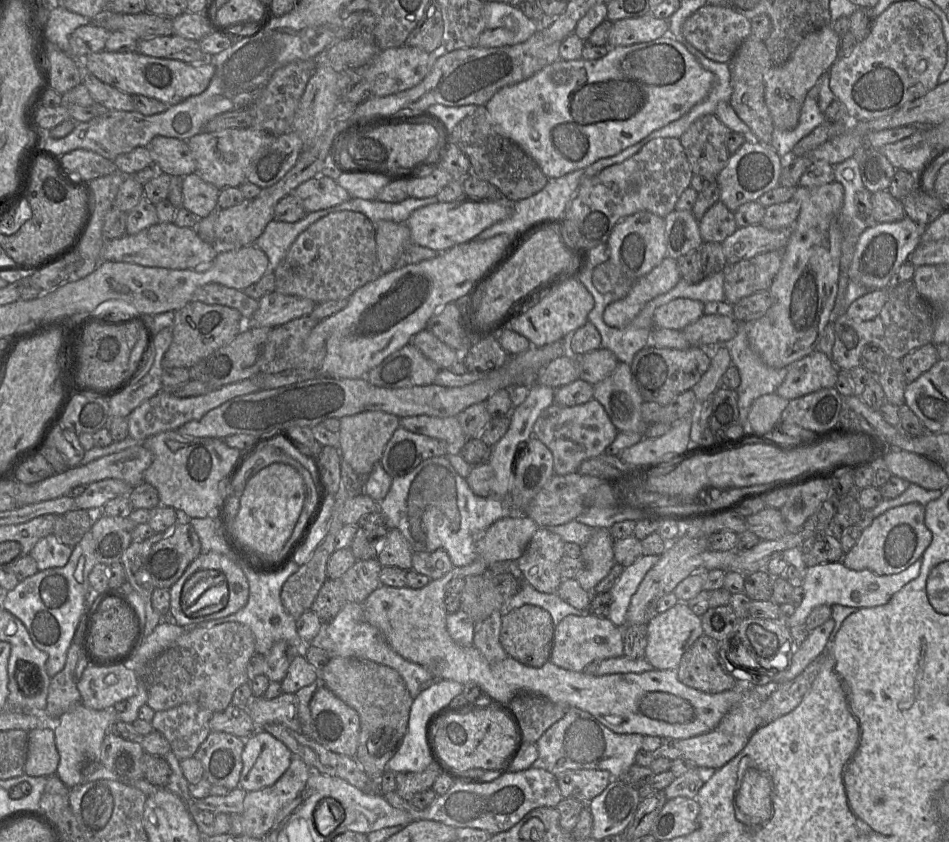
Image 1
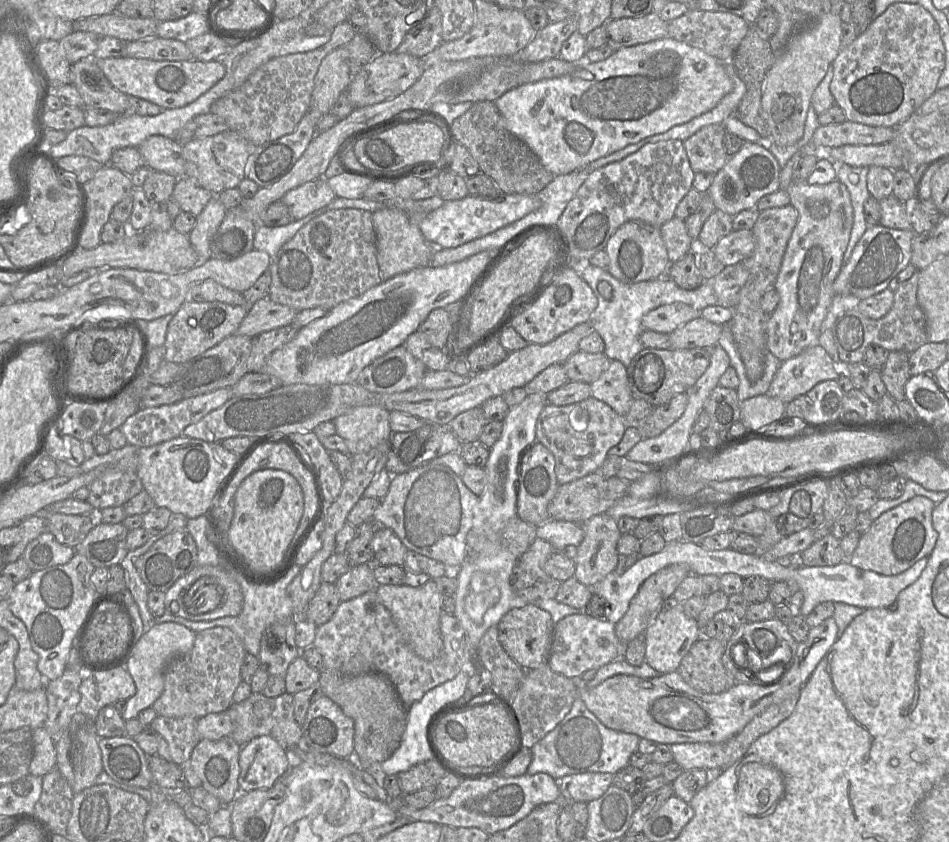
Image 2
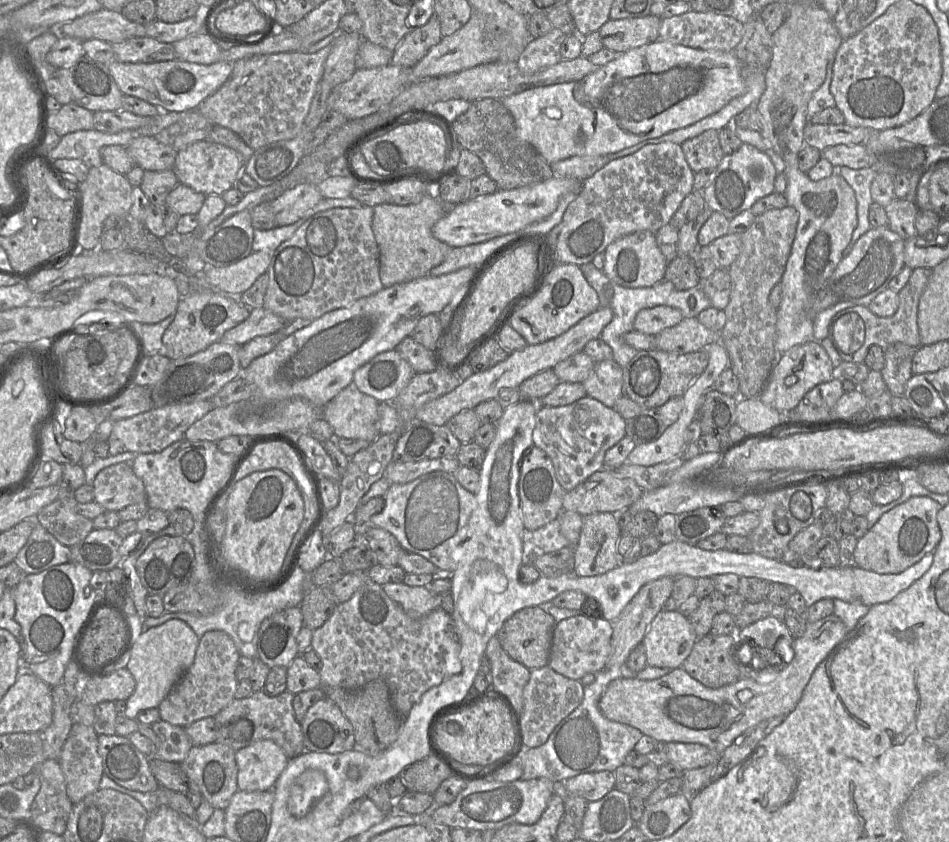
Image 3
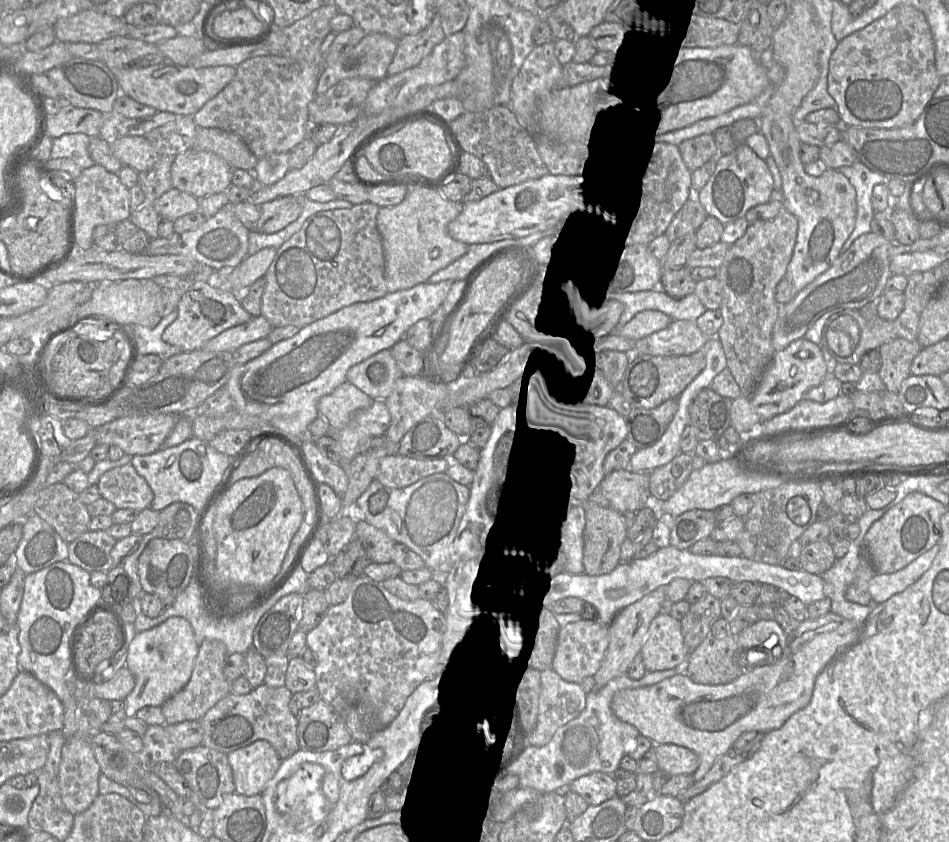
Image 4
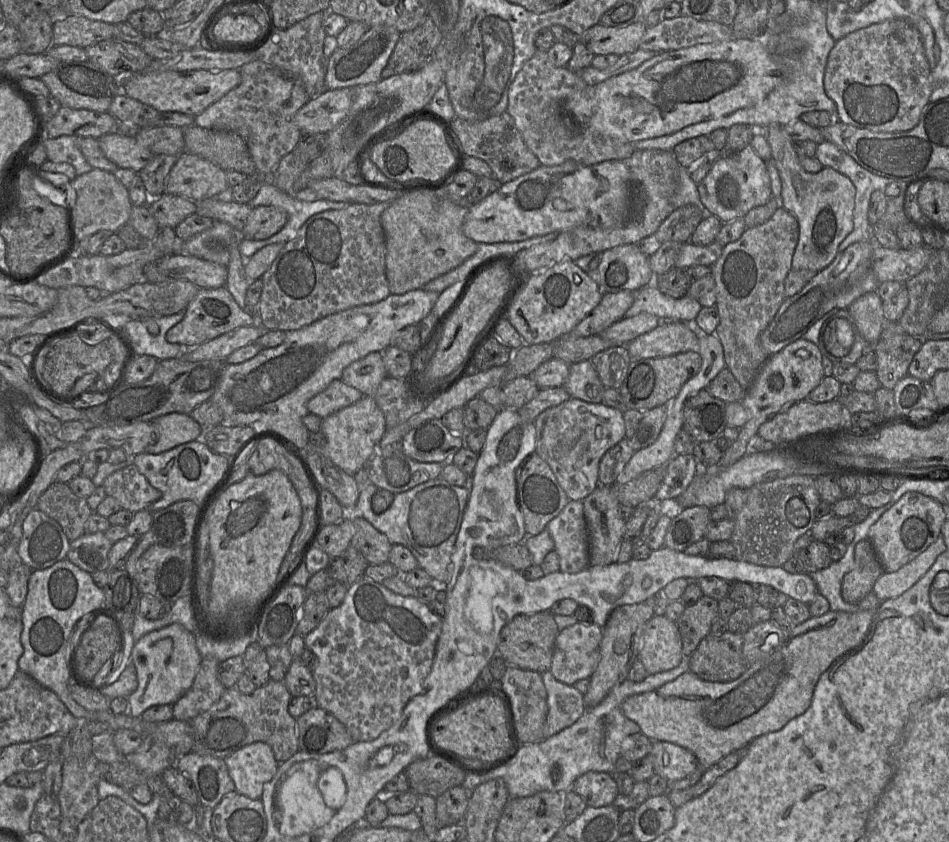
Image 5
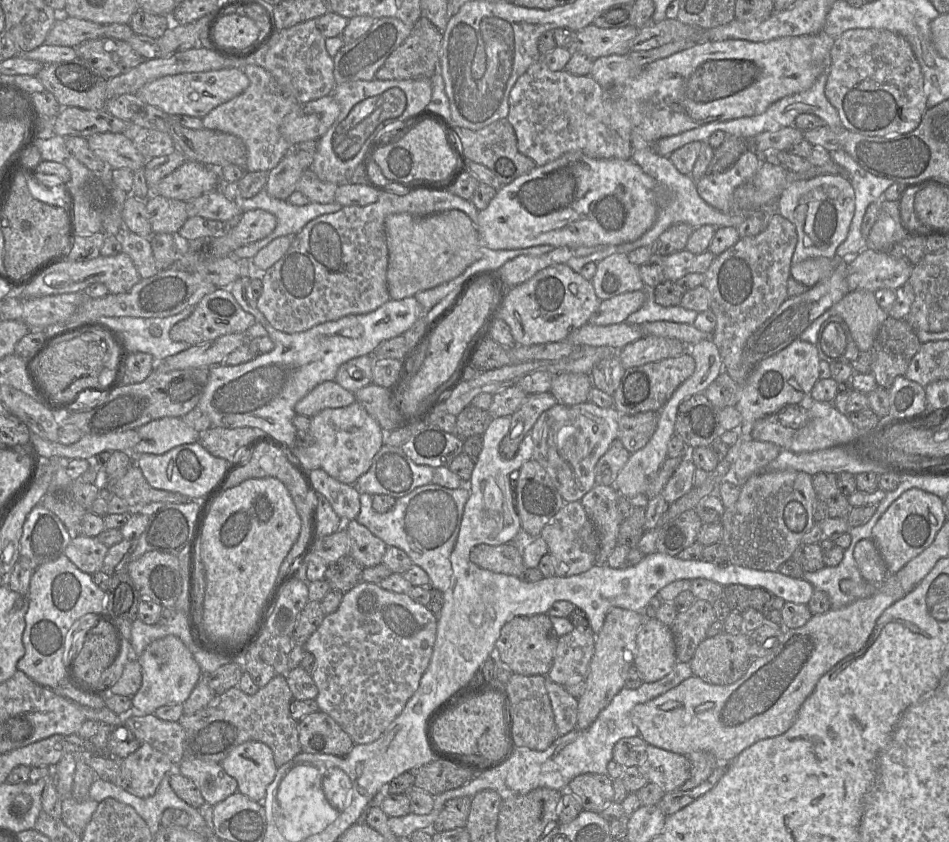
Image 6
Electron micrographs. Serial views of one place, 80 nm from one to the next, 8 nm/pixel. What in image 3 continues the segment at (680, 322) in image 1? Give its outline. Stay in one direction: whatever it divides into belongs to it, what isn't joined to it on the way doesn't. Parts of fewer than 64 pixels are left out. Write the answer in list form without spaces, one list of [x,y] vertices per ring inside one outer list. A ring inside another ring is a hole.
[[[656,306],[638,312],[634,320],[634,330],[656,335],[661,331],[677,325],[684,319],[680,310],[669,306]]]

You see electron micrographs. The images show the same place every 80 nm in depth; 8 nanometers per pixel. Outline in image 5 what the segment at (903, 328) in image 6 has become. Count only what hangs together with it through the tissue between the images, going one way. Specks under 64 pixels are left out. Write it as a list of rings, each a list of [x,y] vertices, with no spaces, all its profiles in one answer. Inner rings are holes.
[[[884,322],[880,337],[873,346],[881,387],[893,390],[897,382],[908,375],[908,367],[921,346],[922,338],[907,334],[898,322]]]

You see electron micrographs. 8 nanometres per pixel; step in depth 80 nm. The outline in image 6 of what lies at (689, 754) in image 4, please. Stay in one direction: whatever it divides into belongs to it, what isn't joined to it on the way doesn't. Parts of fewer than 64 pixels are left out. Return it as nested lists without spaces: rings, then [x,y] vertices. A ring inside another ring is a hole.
[[[650,745],[646,746],[638,768],[647,783],[658,785],[664,793],[679,789],[690,775],[690,762],[686,756]]]

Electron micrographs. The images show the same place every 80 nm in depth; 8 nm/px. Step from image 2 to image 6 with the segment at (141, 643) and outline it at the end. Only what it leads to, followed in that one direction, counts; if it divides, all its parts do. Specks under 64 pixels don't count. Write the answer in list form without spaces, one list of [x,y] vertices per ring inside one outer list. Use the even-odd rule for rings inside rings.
[[[176,636],[154,640],[138,657],[142,684],[132,696],[131,714],[149,715],[161,706],[183,704],[201,679],[201,669],[187,646]]]

